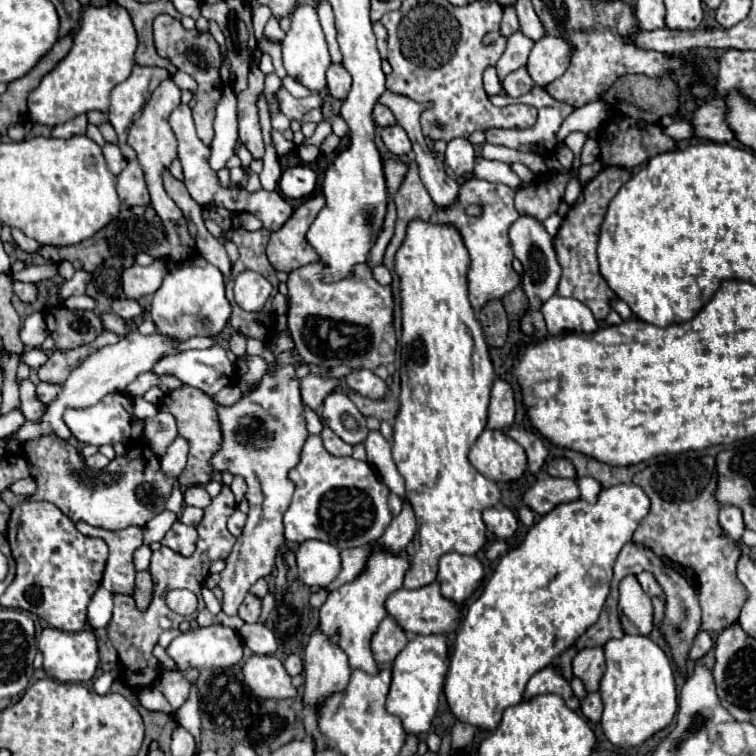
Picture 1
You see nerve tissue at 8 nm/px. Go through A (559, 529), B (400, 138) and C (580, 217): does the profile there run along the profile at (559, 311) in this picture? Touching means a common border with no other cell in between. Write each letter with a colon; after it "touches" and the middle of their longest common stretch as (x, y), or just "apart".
A: apart
B: apart
C: touches (581, 302)

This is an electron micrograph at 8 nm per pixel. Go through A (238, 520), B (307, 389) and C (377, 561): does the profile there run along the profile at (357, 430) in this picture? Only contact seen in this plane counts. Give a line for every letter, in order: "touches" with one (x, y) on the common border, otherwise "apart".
A: apart
B: touches (324, 398)
C: apart

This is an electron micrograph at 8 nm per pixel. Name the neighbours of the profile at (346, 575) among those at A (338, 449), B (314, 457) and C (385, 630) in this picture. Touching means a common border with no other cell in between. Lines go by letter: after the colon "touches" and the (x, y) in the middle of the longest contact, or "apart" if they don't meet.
A: apart
B: touches (355, 547)
C: apart

